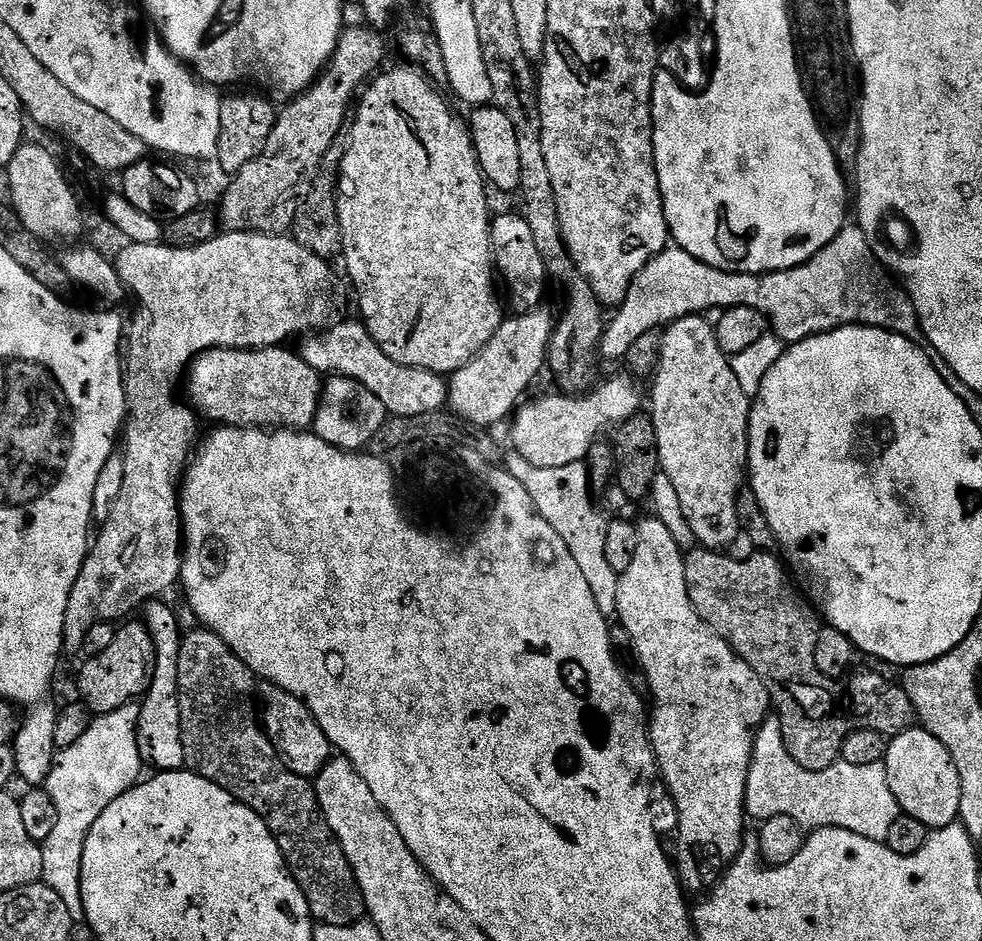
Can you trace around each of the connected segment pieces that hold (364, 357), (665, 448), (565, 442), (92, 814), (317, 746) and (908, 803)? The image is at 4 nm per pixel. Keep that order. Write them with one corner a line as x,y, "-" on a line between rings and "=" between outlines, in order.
359,319
333,323
319,334
303,337
304,345
298,348
301,358
321,377
345,376
356,380
387,410
389,417
429,414
441,410
448,403
448,380
441,373
418,370
414,366
402,366
374,342
368,328
=
693,314
681,320
675,320
673,324
667,325
663,329
660,346
660,363
654,371
656,381
652,384
652,416
650,416
650,422
658,434
658,454
660,455
662,474
666,478
670,478
670,482
674,482
674,490
678,490
678,502
682,502
682,514
686,514
686,518
690,522
690,530
694,530
697,545
713,550
728,550
731,549
733,542
739,538
742,531
736,503
746,484
746,473
748,470
748,423
752,413
752,400
746,394
746,390
742,390
742,386
732,369
730,357
722,350
722,346
718,346
715,327
711,323
707,324
704,320
707,319
703,315
=
625,375
616,376
604,385
601,383
595,391
583,398
572,394
555,394
544,396
541,400
529,399
511,421
511,447
522,454
526,462
534,462
534,466
570,466
570,462
587,461
593,444
603,437
600,435
607,428
612,430
629,423
635,417
632,415
640,408
640,392
636,389
636,380
631,375
=
136,702
122,706
122,710
114,710
110,714
96,716
78,742
74,743
74,745
70,746
68,749
57,751
56,761
48,775
46,790
50,794
50,798
54,798
54,806
58,806
58,826
54,826
54,834
50,834
50,838
46,838
42,842
42,866
44,867
42,880
43,883
50,886
50,890
54,890
54,894
58,894
58,898
62,898
62,902
66,902
66,910
70,910
72,919
76,922
84,920
84,907
82,906
82,850
86,846
86,838
90,834
94,822
98,822
98,814
102,814
102,810
106,810
106,806
110,806
110,802
114,802
114,798
118,798
123,792
127,792
129,788
133,787
133,785
141,779
140,768
142,769
142,761
140,758
140,751
138,750
138,738
136,737
139,717
140,704
=
268,686
265,689
265,692
264,689
262,692
262,727
264,733
270,738
270,742
275,746
277,753
284,757
286,766
290,770
294,770
294,774
315,778
328,765
329,760
333,759
334,749
331,742
326,738
322,726
318,726
318,722
312,716
312,711
304,705
303,700
281,688
=
900,730
895,735
889,739
883,765
901,813
918,818
918,822
930,830
957,823
962,786
958,778
958,766
950,750
946,750
946,746
942,746
934,734
923,730

